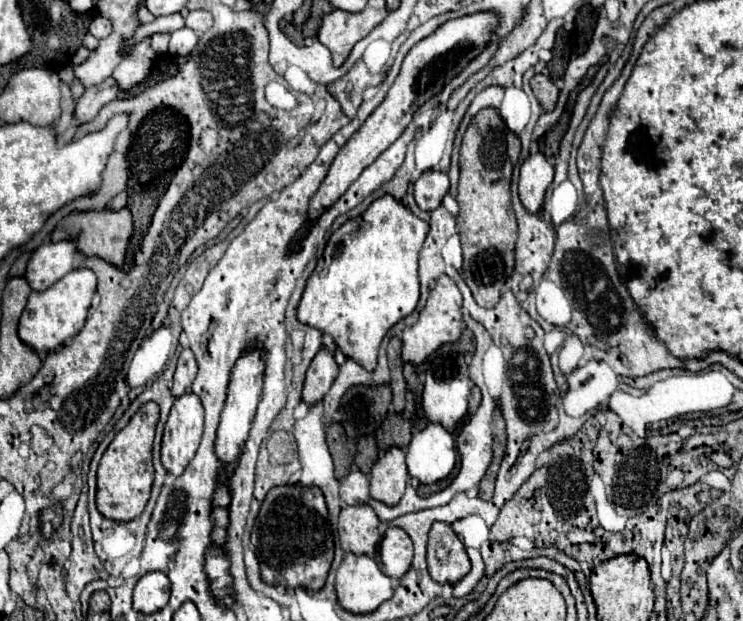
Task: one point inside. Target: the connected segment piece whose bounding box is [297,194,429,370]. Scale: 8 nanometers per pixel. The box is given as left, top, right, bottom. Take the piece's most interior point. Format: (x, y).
(366, 281)

